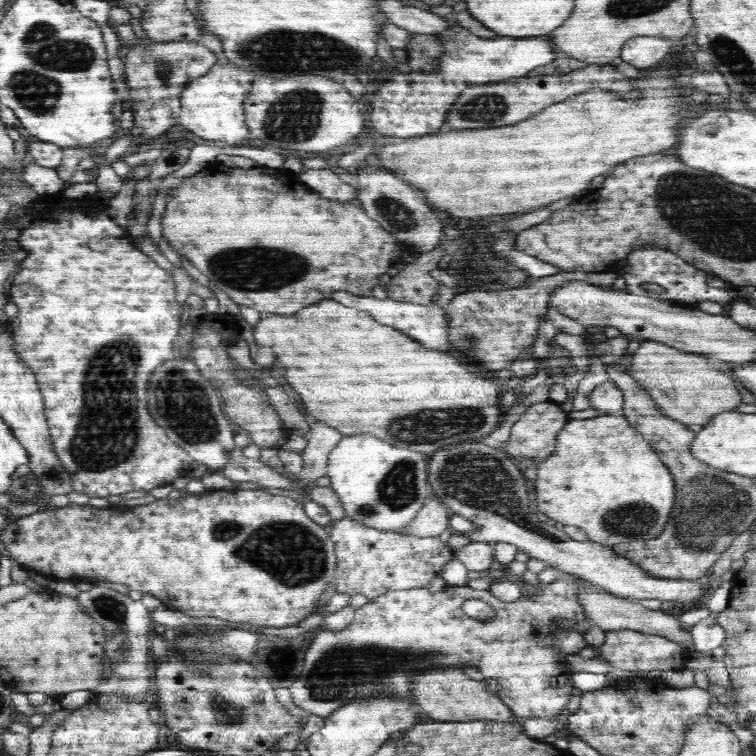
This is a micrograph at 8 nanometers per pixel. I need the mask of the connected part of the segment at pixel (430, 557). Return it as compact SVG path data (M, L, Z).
M345 517L327 527L335 546L337 565L335 570L336 591L348 597L361 594L369 602L382 594L400 590L429 589L444 564L454 558L455 550L440 537L420 538L416 535L383 532L358 525Z

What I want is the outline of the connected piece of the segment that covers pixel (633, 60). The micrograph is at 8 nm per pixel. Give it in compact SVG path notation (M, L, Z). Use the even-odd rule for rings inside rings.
M650 36L635 37L624 44L620 56L624 62L636 68L657 68L656 64L668 60L666 56L679 41Z

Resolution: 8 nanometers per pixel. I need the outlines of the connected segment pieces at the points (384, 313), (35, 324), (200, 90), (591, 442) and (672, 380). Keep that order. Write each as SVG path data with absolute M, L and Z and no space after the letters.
M344 291L335 292L331 296L331 299L343 305L348 305L348 307L352 307L353 309L367 312L380 324L391 326L400 332L404 332L406 336L413 338L416 342L424 342L424 348L428 348L428 350L438 350L438 352L444 352L444 354L450 350L450 346L448 346L449 328L447 325L447 316L445 316L445 306L436 307L434 306L434 302L426 304L426 306L420 306L411 302L400 302L399 300L382 297L381 294L372 297L363 297Z
M95 192L74 201L62 196L62 193L51 197L48 195L38 197L28 213L32 214L35 220L45 222L45 225L32 225L20 230L17 238L18 249L24 250L28 254L23 261L19 262L18 269L12 275L12 284L9 290L11 302L19 308L16 318L10 319L12 349L18 353L18 358L32 369L39 384L51 444L58 461L72 475L72 481L74 481L72 489L75 492L89 495L90 498L105 498L110 495L130 496L165 484L173 484L176 478L192 475L193 462L186 451L177 447L176 443L167 437L166 431L154 422L152 416L148 416L148 408L146 408L146 386L148 386L148 378L150 378L152 370L164 361L175 358L175 348L172 344L180 341L178 330L182 326L180 321L182 310L176 301L174 279L172 275L160 268L158 263L138 250L128 230L114 222L114 219L106 213L107 208L108 202L104 202L102 197L98 197Z
M216 64L204 76L199 76L188 82L180 95L181 110L180 124L194 132L196 136L206 140L226 140L230 144L244 144L250 138L250 130L244 122L244 98L250 90L250 82L256 76L230 66L230 64Z
M600 414L590 419L574 419L566 423L558 432L556 437L556 450L552 456L546 458L544 464L540 464L540 468L536 474L536 495L537 505L536 510L541 517L547 519L551 523L560 522L562 525L572 525L578 527L586 533L589 540L602 546L612 547L614 544L624 544L624 542L632 542L632 540L648 540L648 538L656 538L662 528L668 524L668 518L672 514L672 504L674 504L674 494L676 494L676 488L674 488L674 478L670 474L670 470L664 463L656 456L656 451L652 450L648 441L627 422L627 418L624 415L614 416L614 414Z
M644 341L630 358L632 364L628 369L631 376L652 396L659 411L676 422L704 426L719 412L740 406L740 394L734 382L726 374L712 370L704 356L684 354L660 342Z

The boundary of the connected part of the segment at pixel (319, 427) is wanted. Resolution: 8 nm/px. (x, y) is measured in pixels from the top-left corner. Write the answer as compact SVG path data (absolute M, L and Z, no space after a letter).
M322 422L311 424L310 432L306 436L306 448L301 454L304 468L296 476L296 480L300 480L302 485L314 487L319 478L327 476L328 458L342 437L341 432L324 426Z

